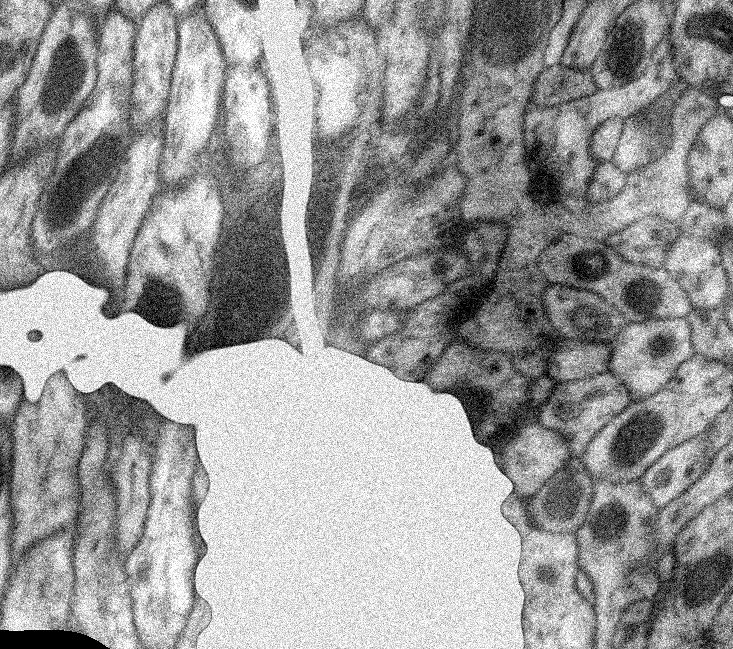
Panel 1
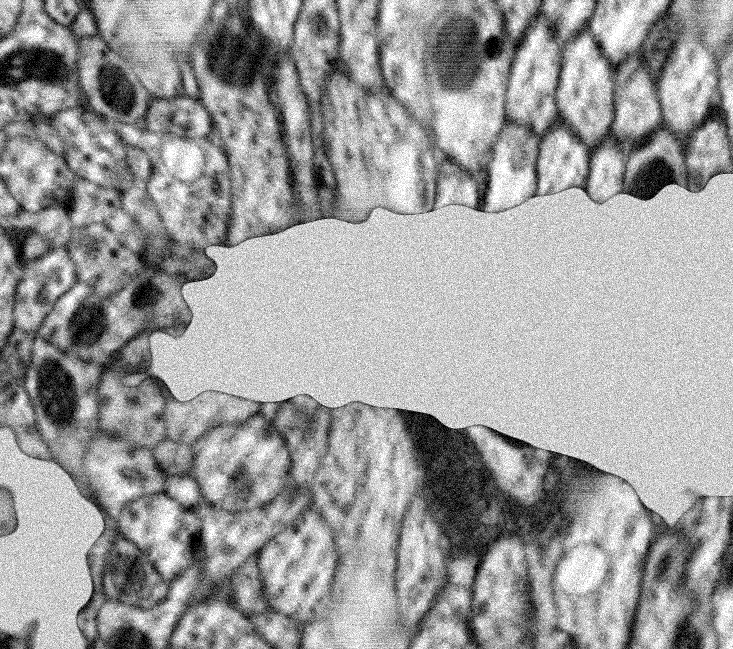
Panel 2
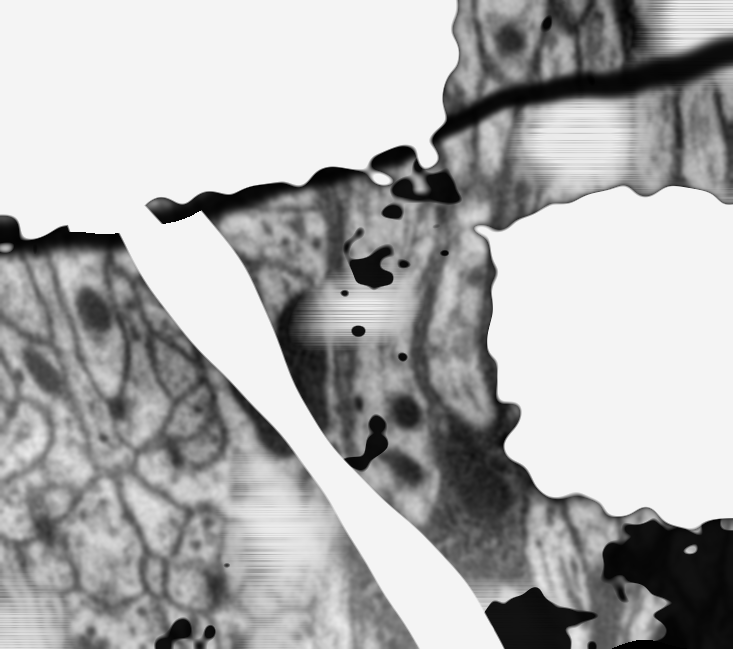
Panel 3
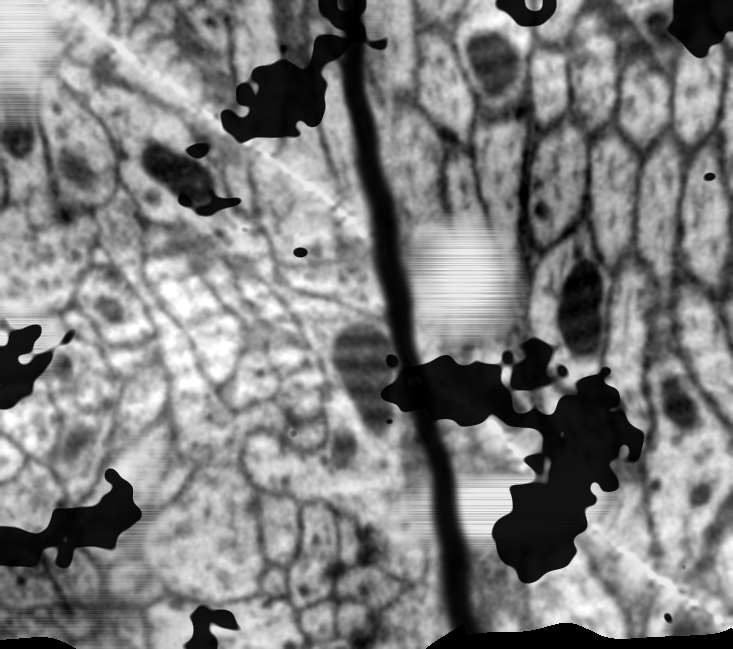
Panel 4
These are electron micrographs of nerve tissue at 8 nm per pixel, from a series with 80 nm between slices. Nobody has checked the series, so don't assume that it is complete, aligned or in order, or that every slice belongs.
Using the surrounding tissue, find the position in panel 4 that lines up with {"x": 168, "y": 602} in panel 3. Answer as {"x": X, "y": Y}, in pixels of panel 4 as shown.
{"x": 286, "y": 601}

